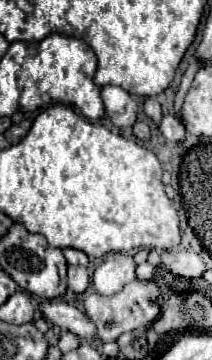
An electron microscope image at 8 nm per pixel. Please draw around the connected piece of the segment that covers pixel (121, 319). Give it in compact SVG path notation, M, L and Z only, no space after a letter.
M134 279L122 291L110 295L110 297L102 297L100 293L94 293L94 291L88 293L88 297L84 299L84 311L94 321L96 329L98 329L98 339L106 343L106 341L116 341L118 335L122 335L126 331L134 331L134 329L150 325L154 319L158 319L158 315L160 315L158 299L160 299L160 285L156 281Z

